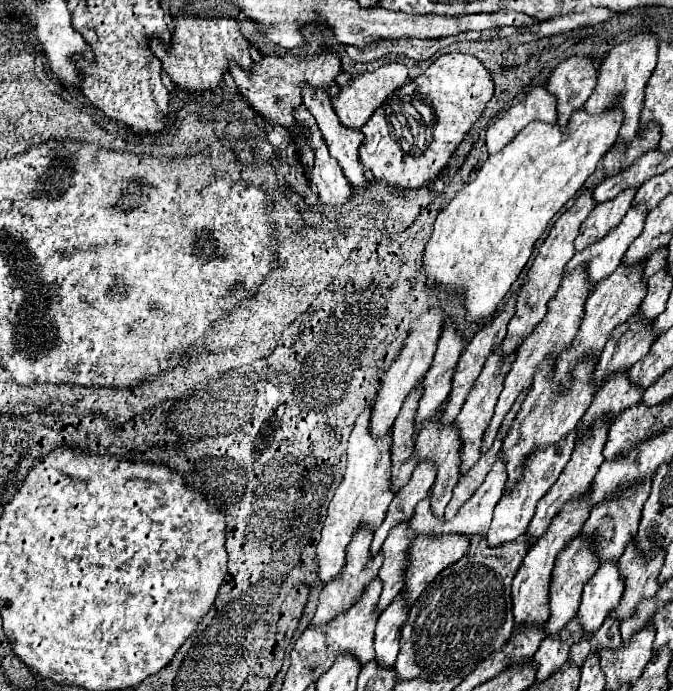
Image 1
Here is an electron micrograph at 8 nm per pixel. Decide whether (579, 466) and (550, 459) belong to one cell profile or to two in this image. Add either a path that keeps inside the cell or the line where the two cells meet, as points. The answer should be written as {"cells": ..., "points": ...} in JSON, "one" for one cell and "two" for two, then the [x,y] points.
{"cells":"two","points":[[535,512],[537,504],[541,502],[541,498],[550,490],[550,487],[554,486],[562,471],[565,470],[566,463],[570,462],[577,440]]}

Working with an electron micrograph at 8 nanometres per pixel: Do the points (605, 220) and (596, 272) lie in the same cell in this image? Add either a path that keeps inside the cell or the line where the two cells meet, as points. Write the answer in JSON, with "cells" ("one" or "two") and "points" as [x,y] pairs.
{"cells":"two","points":[[577,252],[589,247],[592,243],[598,242],[604,235],[613,231],[614,227],[617,227],[618,223],[622,221],[630,207]]}

